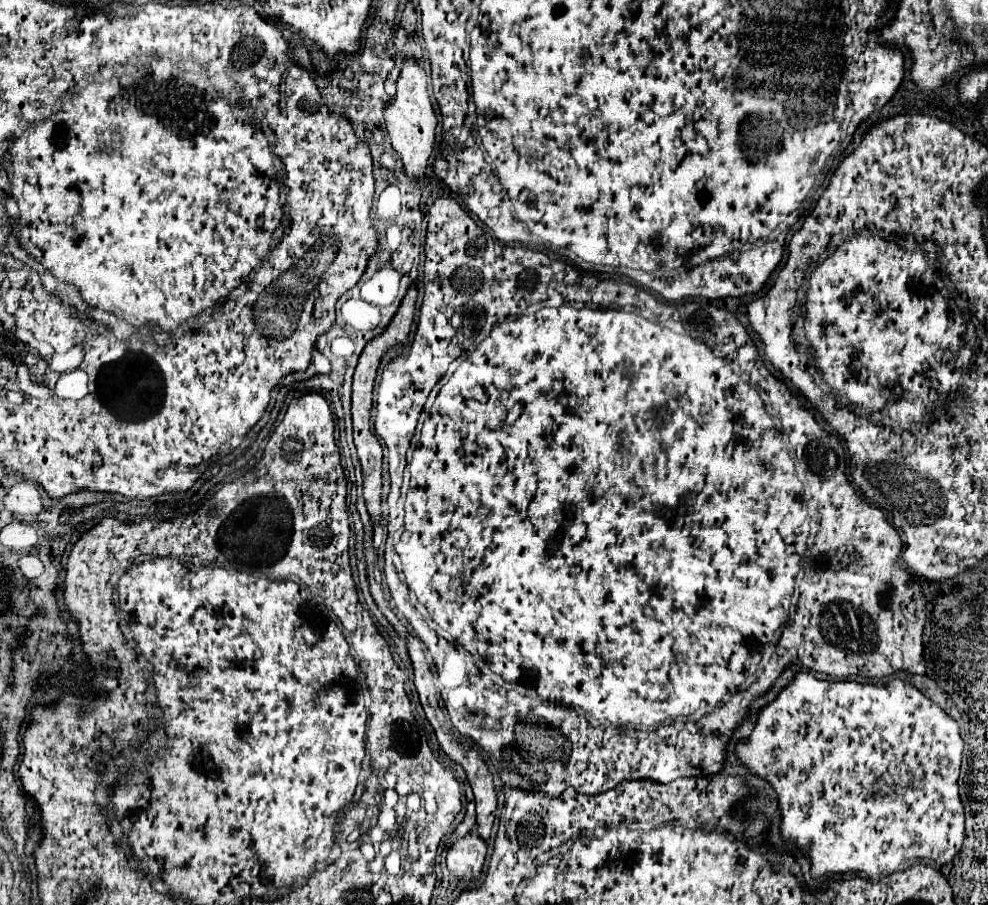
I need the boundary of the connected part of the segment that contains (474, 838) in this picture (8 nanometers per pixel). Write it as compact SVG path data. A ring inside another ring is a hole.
M471 831L467 837L459 839L447 853L447 867L457 879L477 881L483 871L487 855L487 843Z

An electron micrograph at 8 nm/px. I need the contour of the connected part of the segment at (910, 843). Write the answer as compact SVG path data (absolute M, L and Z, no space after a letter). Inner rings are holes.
M797 673L793 681L783 687L779 697L765 707L761 707L757 715L757 723L753 727L753 733L747 737L747 741L739 741L735 745L735 755L741 761L745 771L751 771L755 777L767 781L777 793L778 804L781 809L782 824L781 834L787 841L793 841L799 849L805 851L809 865L811 865L811 877L821 879L825 875L841 875L849 871L861 871L867 879L879 881L899 869L903 869L905 863L917 861L917 859L931 859L937 865L949 865L961 851L963 839L965 839L965 813L963 803L959 799L959 769L961 769L961 753L963 753L963 739L959 733L957 721L951 719L937 703L933 703L923 691L917 687L893 679L887 685L871 685L871 683L857 683L857 681L819 681L809 673Z

